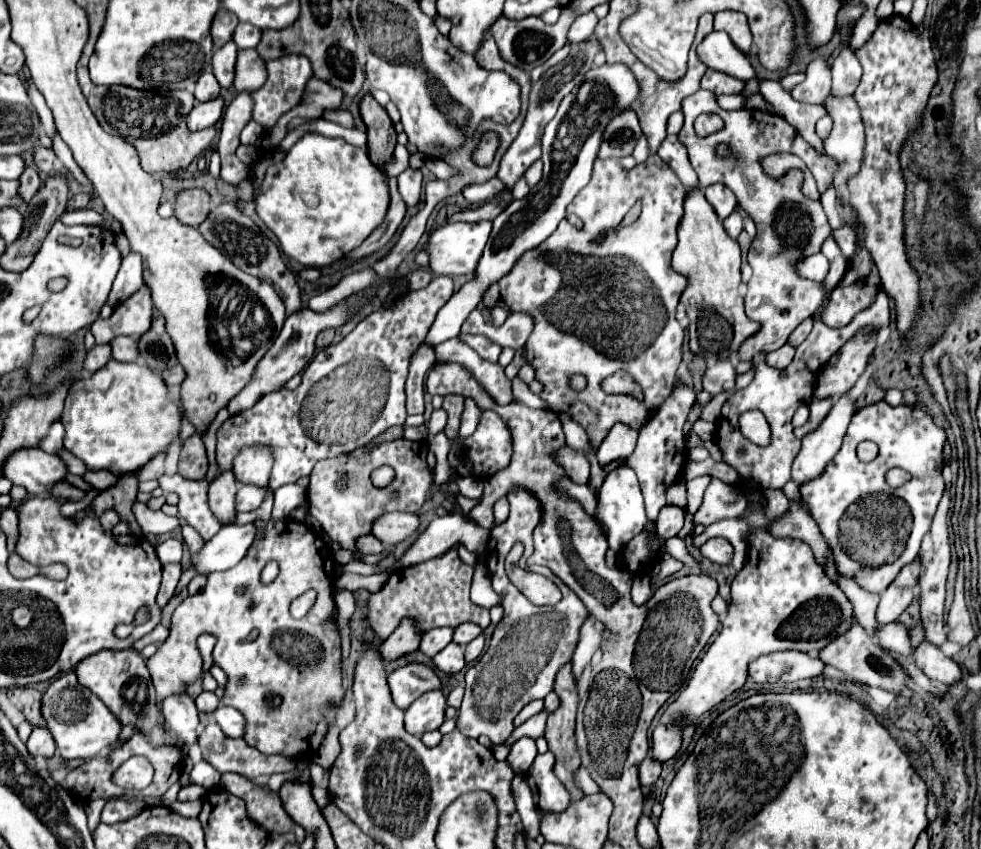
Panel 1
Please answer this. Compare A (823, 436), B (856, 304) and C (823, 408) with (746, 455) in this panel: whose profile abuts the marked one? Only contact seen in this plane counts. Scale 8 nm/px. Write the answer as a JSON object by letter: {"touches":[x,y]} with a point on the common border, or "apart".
{"A":{"touches":[794,457]},"B":{"touches":[852,318]},"C":{"touches":[795,434]}}

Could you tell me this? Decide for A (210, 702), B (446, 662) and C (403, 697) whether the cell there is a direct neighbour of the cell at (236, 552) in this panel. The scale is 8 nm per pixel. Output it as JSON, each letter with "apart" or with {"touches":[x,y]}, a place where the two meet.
{"A":"apart","B":"apart","C":"apart"}

